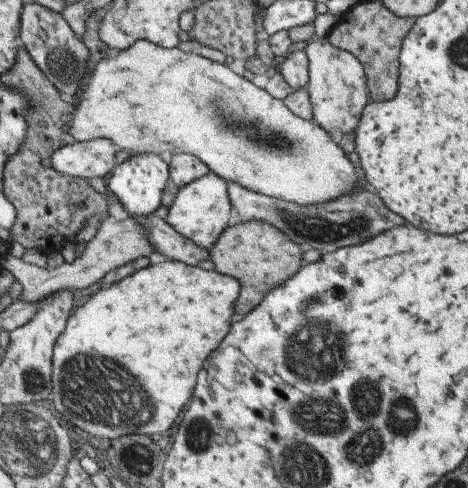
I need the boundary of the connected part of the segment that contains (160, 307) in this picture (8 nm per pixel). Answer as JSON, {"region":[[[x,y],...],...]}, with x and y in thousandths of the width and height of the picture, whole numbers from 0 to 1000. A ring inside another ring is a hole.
{"region":[[[368,531],[355,537],[323,541],[312,549],[293,553],[286,561],[271,566],[248,582],[233,588],[218,586],[197,607],[179,627],[162,629],[158,639],[145,650],[141,672],[128,684],[113,713],[113,748],[109,754],[111,781],[111,832],[132,848],[132,865],[145,875],[169,873],[175,881],[197,893],[220,893],[222,898],[250,900],[276,889],[350,889],[359,877],[372,869],[380,848],[402,816],[410,816],[421,770],[436,740],[466,709],[479,701],[483,684],[491,680],[494,656],[502,641],[502,623],[509,605],[517,594],[506,570],[491,564],[476,564],[466,555],[444,555],[429,547],[406,545],[385,535]]]}

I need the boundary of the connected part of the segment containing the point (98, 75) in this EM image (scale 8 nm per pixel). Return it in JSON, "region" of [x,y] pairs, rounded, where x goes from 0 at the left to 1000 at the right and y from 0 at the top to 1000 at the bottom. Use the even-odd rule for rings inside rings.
{"region":[[[295,82],[282,94],[267,98],[256,111],[248,111],[244,119],[222,119],[205,131],[199,148],[188,154],[190,172],[179,182],[175,205],[160,219],[158,234],[150,242],[143,266],[158,281],[158,287],[186,289],[201,285],[226,285],[244,291],[259,307],[274,307],[282,314],[325,314],[344,320],[357,334],[372,316],[412,316],[421,320],[444,344],[462,359],[474,363],[487,373],[504,373],[547,398],[573,400],[592,408],[620,412],[641,422],[692,422],[701,414],[714,414],[718,406],[748,398],[756,385],[778,385],[778,375],[769,371],[763,359],[763,346],[756,342],[744,318],[733,311],[726,297],[709,289],[705,277],[684,262],[671,244],[650,246],[624,234],[605,205],[581,201],[568,182],[556,184],[556,178],[534,172],[530,164],[521,164],[515,156],[504,154],[491,137],[419,113],[412,109],[393,107],[387,100],[357,100],[338,94],[321,84]]]}

